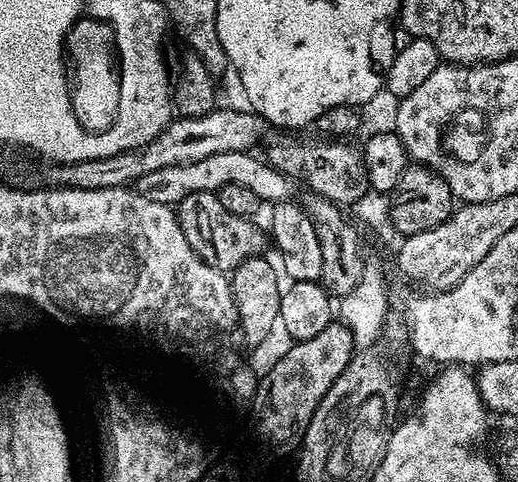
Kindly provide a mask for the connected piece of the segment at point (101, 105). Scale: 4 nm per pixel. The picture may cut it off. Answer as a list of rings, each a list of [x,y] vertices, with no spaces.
[[[82,17],[73,24],[73,28],[65,37],[67,48],[67,67],[71,72],[71,98],[73,110],[78,119],[89,125],[105,125],[112,120],[117,113],[117,101],[121,98],[121,80],[119,78],[119,64],[115,58],[117,37],[113,33],[113,27],[101,19]]]

